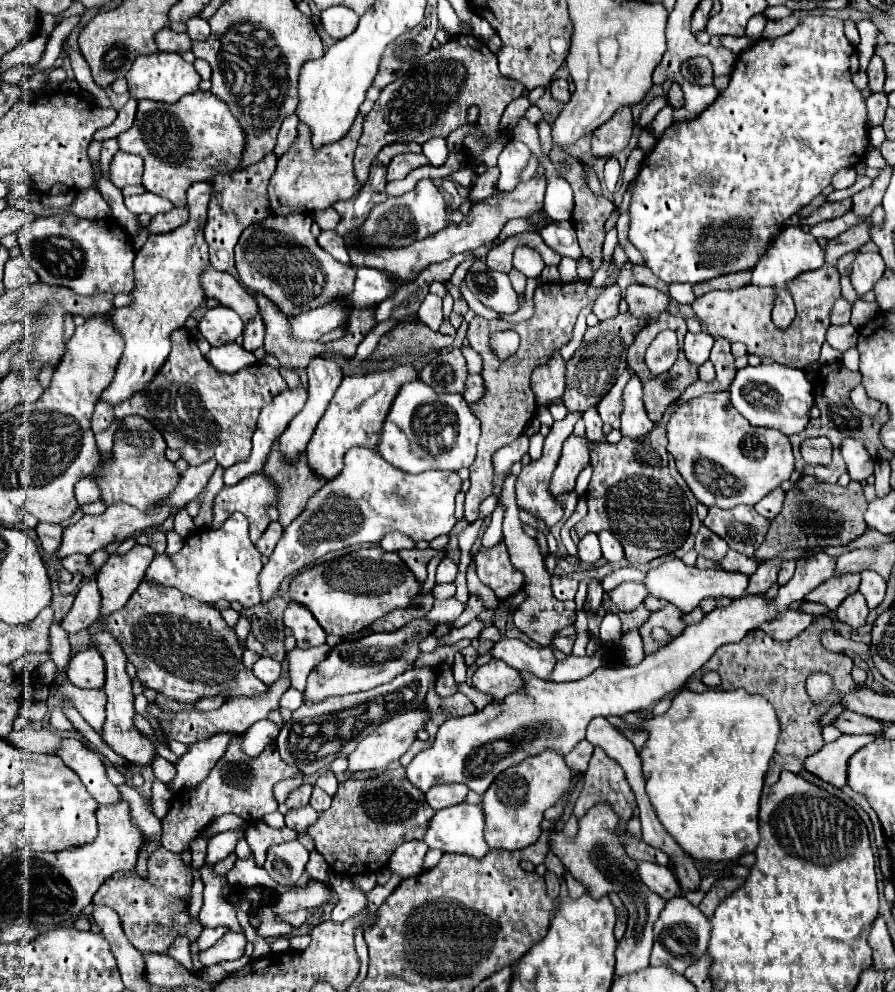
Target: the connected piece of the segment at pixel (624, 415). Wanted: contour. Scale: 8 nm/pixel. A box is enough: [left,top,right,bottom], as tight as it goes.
[621,370,653,438]

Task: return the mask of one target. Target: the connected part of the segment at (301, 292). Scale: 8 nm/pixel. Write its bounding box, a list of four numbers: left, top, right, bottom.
[235,212,355,318]

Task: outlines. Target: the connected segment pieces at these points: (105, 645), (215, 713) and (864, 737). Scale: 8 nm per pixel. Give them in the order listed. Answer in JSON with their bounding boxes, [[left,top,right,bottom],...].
[[95,636,155,766],[149,672,291,744],[805,734,875,788]]

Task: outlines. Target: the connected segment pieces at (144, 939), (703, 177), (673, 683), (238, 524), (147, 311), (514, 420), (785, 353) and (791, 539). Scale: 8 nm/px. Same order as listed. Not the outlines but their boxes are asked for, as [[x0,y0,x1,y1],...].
[[93,848,203,952],[629,16,869,284],[407,552,835,794],[147,512,261,608],[101,182,211,408],[465,250,627,522],[693,264,841,368],[755,476,867,560]]

